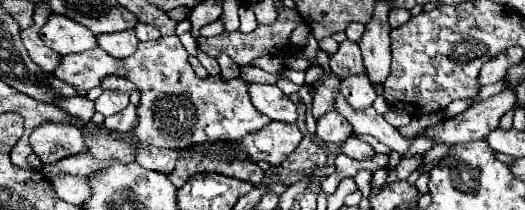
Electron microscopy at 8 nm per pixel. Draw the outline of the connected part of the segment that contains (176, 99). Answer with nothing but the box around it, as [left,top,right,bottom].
[54,35,268,149]

